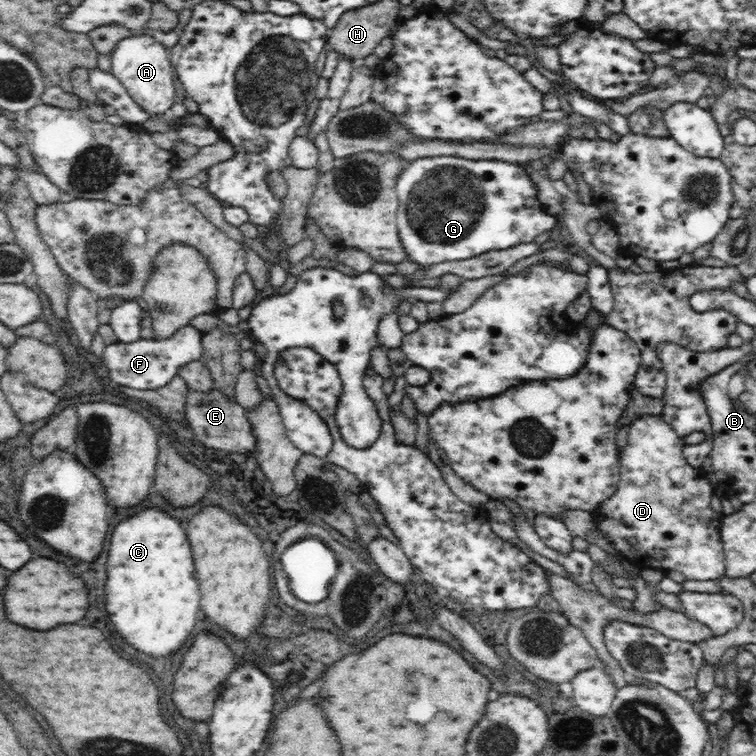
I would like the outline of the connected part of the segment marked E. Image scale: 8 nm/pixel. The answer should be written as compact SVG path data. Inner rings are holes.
M216 388L204 392L189 389L185 403L185 418L194 431L196 440L203 445L235 453L254 453L256 437L246 417L246 409L237 404L236 399L226 397L222 391Z

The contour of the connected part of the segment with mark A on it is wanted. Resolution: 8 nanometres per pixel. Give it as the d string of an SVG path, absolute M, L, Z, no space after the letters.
M133 32L128 38L117 42L111 52L111 74L116 76L128 91L128 95L148 113L163 115L177 99L174 91L175 71L169 55L169 50L153 36Z

